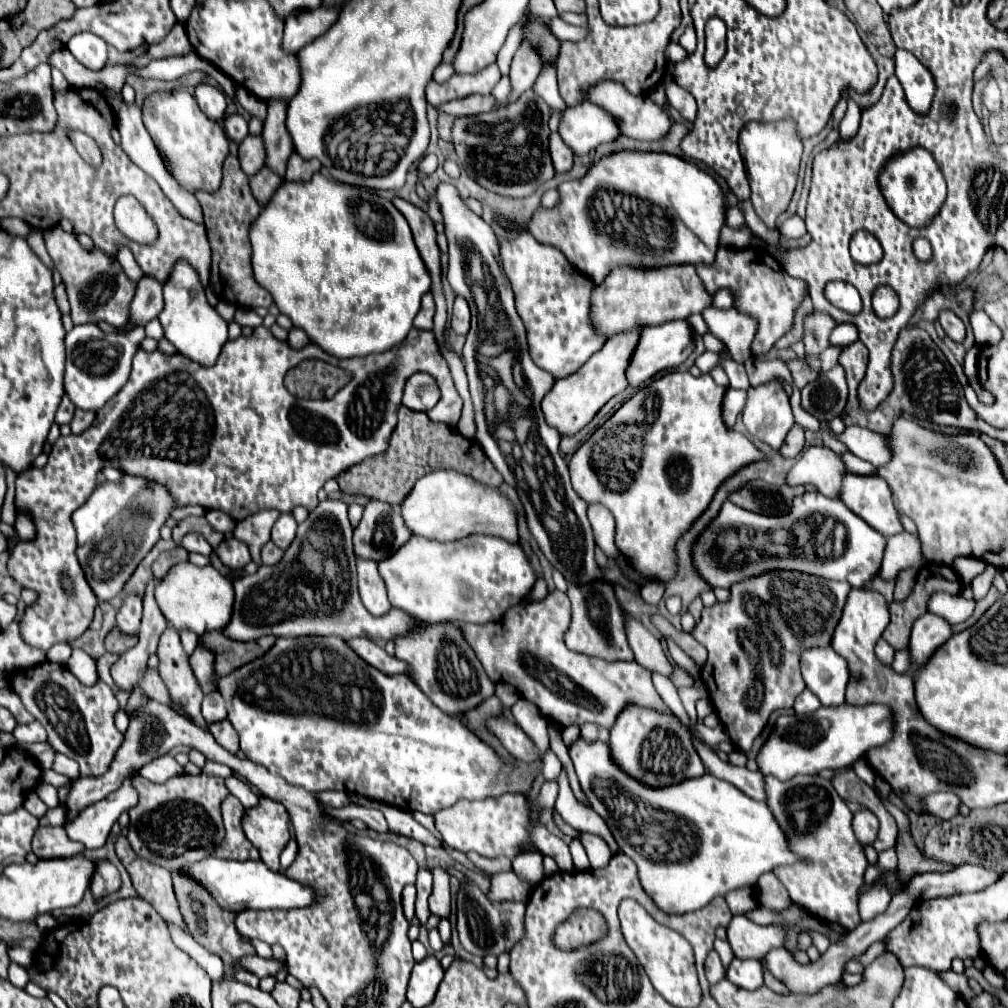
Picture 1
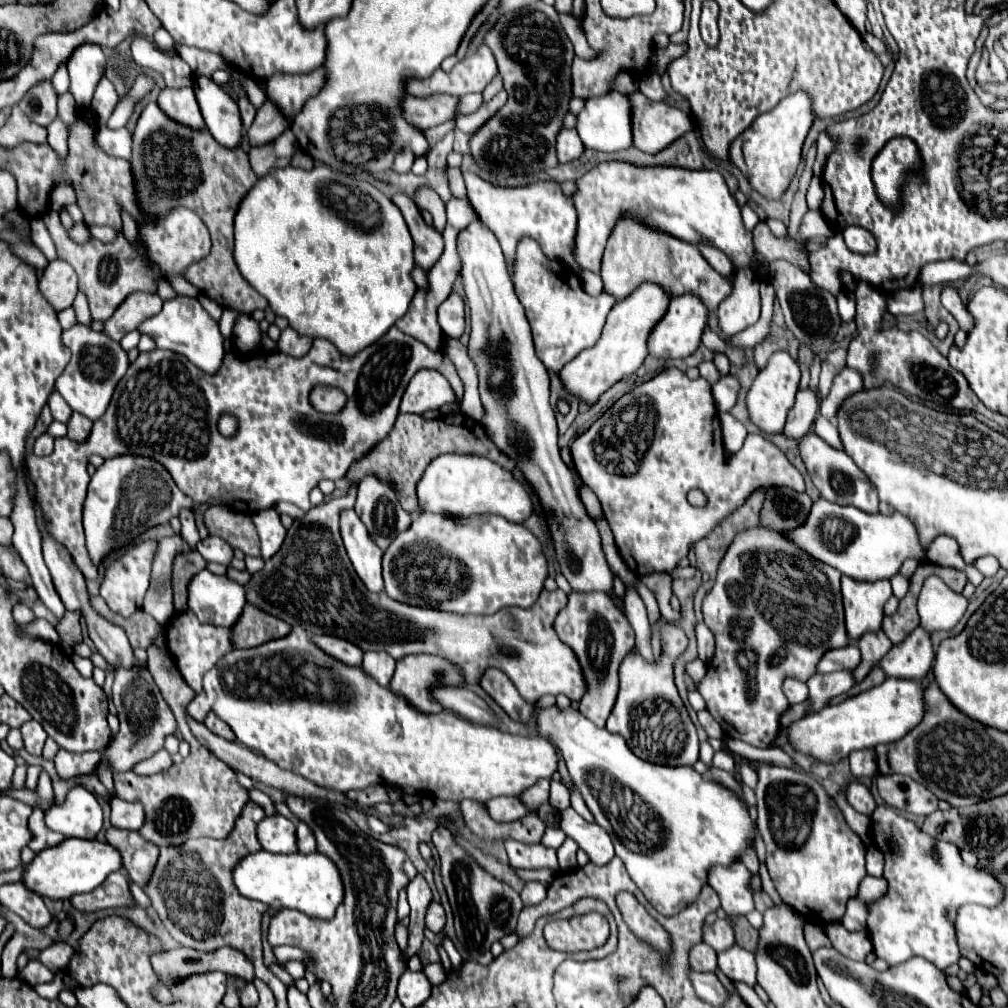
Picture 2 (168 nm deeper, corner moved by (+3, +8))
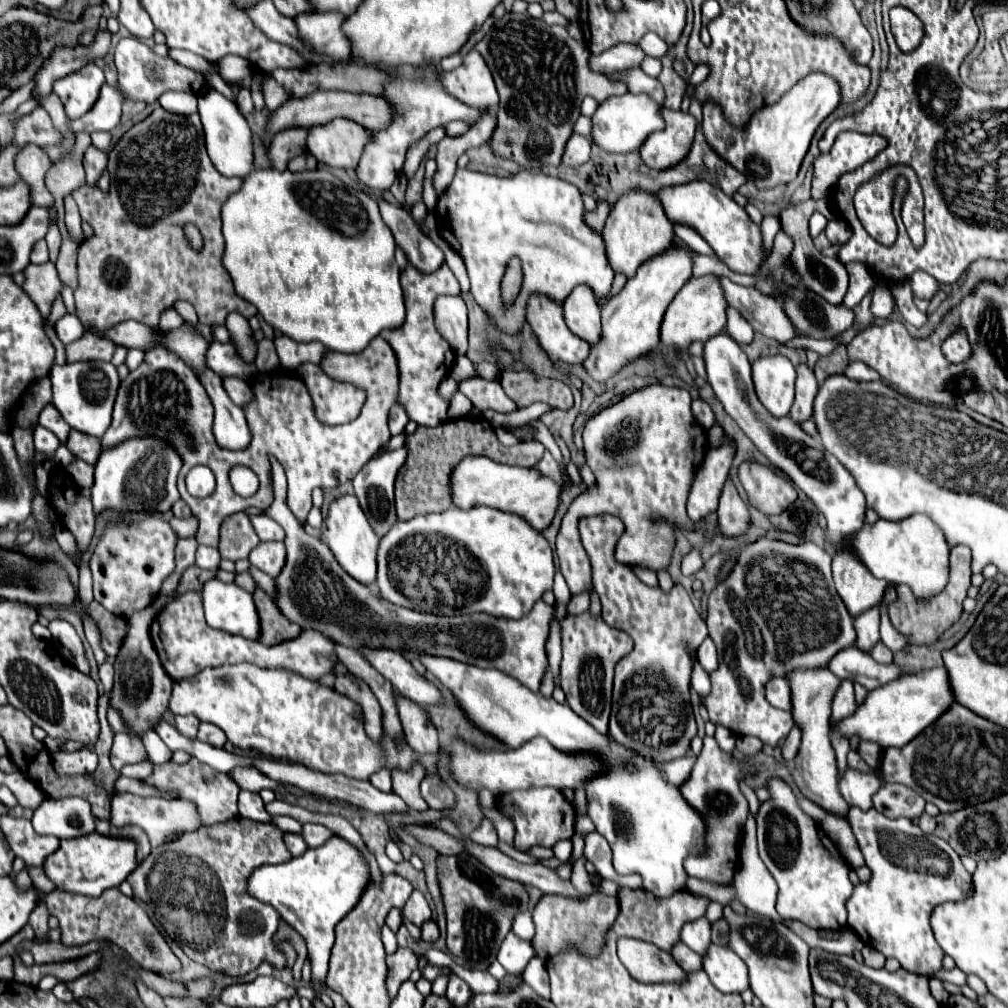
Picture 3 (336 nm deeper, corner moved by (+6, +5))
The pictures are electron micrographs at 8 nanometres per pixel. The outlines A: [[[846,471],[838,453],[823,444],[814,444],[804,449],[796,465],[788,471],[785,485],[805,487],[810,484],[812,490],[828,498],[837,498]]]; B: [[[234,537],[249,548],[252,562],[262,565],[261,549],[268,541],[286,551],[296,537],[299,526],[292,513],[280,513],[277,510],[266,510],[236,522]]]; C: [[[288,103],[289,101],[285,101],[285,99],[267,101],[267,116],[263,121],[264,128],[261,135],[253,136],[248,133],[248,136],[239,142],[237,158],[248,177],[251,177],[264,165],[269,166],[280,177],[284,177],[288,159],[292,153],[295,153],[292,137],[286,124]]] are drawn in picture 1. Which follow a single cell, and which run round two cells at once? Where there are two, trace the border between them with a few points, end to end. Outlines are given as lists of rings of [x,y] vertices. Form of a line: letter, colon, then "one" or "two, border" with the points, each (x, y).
A: one
B: two, border (280, 513), (271, 527), (270, 540)
C: two, border (261, 135), (266, 152), (265, 165)

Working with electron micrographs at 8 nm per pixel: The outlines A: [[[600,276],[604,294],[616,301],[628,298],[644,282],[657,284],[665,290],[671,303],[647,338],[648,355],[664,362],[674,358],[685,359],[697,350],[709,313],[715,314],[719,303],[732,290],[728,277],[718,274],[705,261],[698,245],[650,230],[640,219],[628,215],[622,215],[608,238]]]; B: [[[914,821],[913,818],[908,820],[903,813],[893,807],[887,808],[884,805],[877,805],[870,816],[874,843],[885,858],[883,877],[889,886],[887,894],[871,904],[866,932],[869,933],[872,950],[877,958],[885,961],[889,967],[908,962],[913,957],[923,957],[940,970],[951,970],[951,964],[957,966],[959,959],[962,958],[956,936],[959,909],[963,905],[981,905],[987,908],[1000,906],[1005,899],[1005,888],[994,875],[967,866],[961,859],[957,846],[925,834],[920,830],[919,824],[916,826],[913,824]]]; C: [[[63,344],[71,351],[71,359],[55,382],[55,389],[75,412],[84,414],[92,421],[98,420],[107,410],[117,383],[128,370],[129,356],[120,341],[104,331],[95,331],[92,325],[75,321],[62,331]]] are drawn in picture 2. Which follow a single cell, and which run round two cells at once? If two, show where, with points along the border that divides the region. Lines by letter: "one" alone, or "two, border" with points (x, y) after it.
A: two, border (671, 300), (678, 295), (692, 294), (700, 300), (709, 312)
B: one
C: one

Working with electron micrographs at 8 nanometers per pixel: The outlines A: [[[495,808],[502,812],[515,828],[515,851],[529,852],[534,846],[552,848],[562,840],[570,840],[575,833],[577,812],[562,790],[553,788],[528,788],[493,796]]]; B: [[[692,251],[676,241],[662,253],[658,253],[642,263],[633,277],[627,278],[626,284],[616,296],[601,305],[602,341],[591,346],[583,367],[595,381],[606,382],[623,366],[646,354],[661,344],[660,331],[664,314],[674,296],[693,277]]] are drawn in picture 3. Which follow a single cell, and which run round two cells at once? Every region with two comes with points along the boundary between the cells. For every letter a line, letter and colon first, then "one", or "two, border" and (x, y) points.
A: one
B: one

